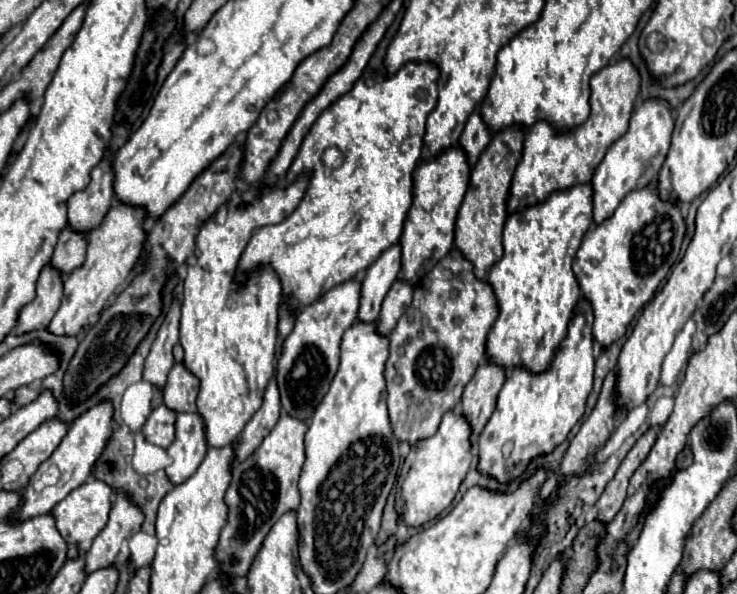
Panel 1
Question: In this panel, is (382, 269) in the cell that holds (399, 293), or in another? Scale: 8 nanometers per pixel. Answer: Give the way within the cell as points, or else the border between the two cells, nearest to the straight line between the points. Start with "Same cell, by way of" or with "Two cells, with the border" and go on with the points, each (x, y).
Two cells, with the border (377, 320), (380, 315), (382, 302), (384, 301), (384, 298), (388, 295), (389, 289), (392, 287), (392, 284), (394, 284), (394, 282), (401, 277)

